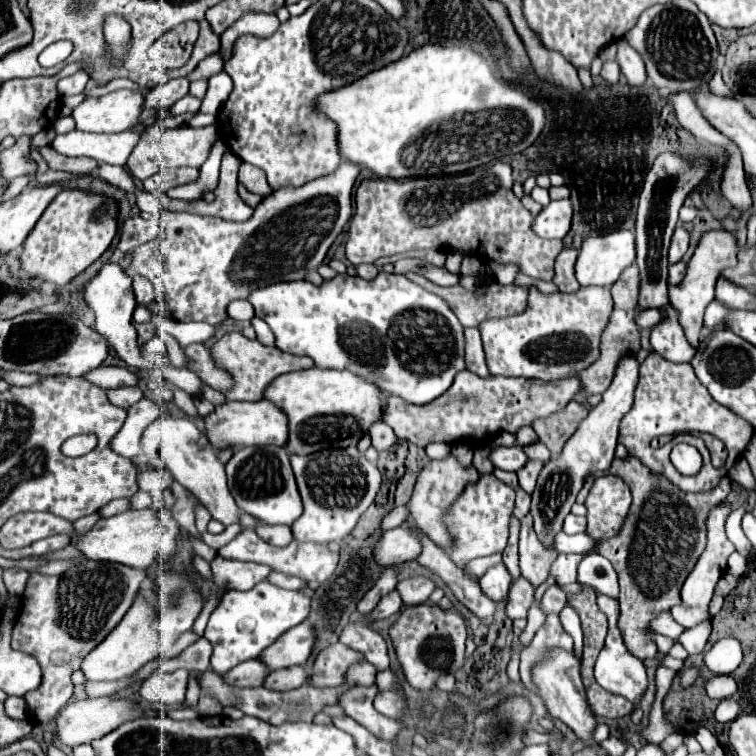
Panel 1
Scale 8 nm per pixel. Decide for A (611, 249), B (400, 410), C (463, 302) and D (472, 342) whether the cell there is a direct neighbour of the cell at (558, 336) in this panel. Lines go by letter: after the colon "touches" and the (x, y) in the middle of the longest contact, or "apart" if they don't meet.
A: touches (596, 286)
B: touches (534, 377)
C: touches (509, 315)
D: touches (483, 350)

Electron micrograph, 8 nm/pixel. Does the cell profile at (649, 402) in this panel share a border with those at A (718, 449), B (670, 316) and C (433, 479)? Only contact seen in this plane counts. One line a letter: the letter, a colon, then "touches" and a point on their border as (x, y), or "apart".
A: touches (725, 447)
B: touches (669, 360)
C: apart

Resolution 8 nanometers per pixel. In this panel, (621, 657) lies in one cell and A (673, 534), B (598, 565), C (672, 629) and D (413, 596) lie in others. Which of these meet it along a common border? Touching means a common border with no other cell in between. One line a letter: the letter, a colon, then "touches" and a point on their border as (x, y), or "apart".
A: touches (632, 653)
B: touches (608, 596)
C: apart
D: apart

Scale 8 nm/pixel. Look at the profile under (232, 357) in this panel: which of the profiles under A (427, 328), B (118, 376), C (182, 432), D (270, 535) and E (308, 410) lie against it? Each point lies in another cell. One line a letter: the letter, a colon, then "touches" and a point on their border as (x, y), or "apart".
A: touches (296, 355)
B: apart
C: apart
D: apart
E: touches (284, 373)

